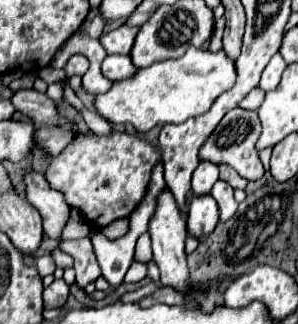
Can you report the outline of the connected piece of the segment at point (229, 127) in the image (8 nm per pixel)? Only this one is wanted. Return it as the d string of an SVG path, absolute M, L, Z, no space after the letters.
M231 109L221 123L215 127L211 137L199 149L199 161L209 161L215 165L229 165L247 181L257 181L263 177L265 169L259 161L259 153L255 149L255 141L259 139L259 117L255 111L245 109Z

